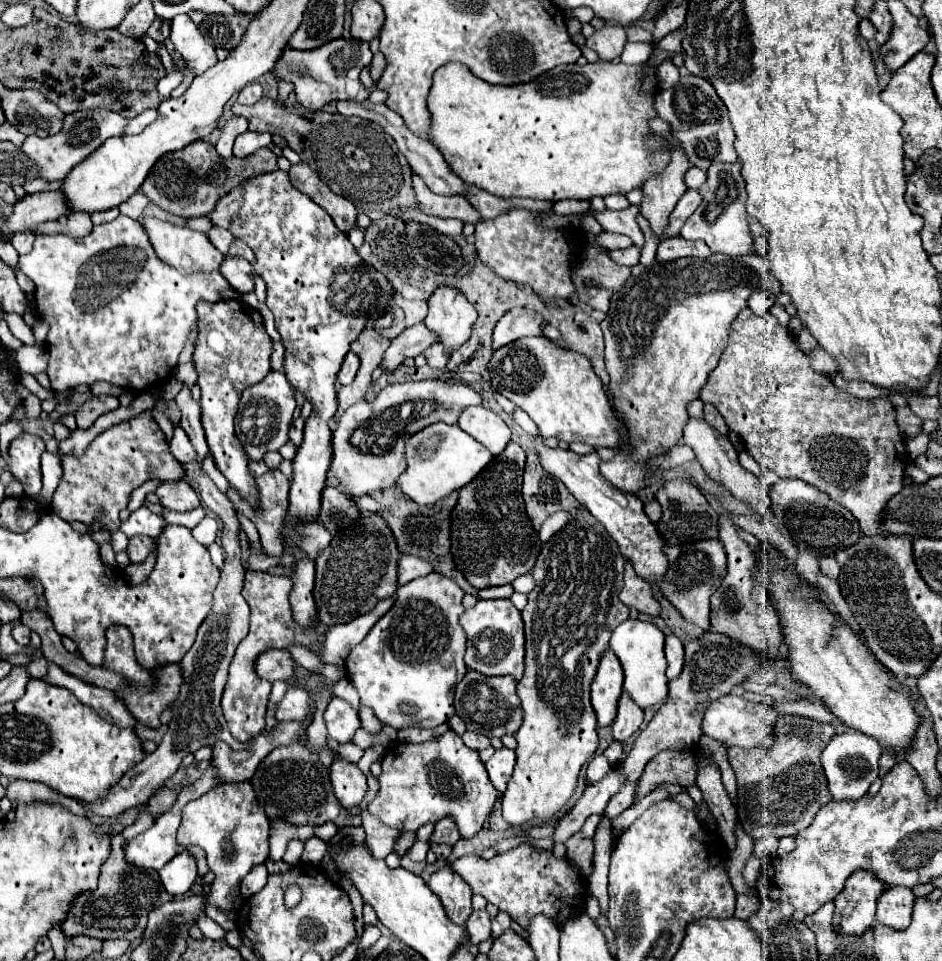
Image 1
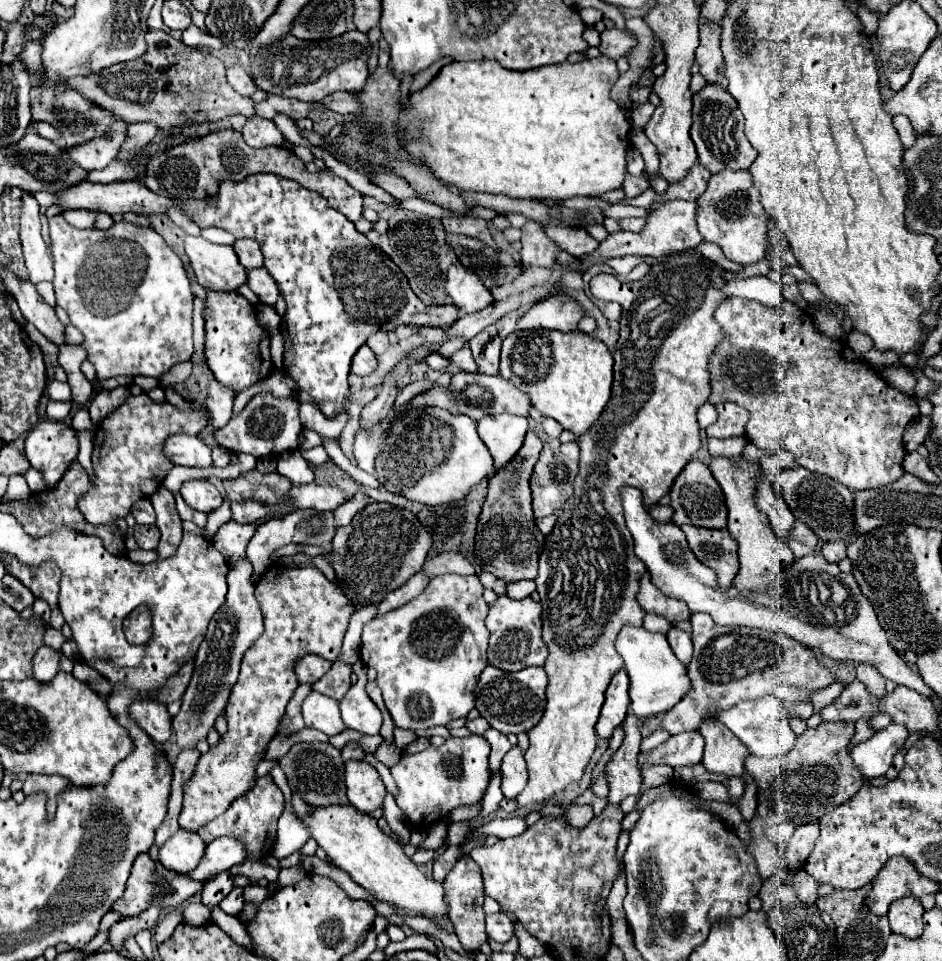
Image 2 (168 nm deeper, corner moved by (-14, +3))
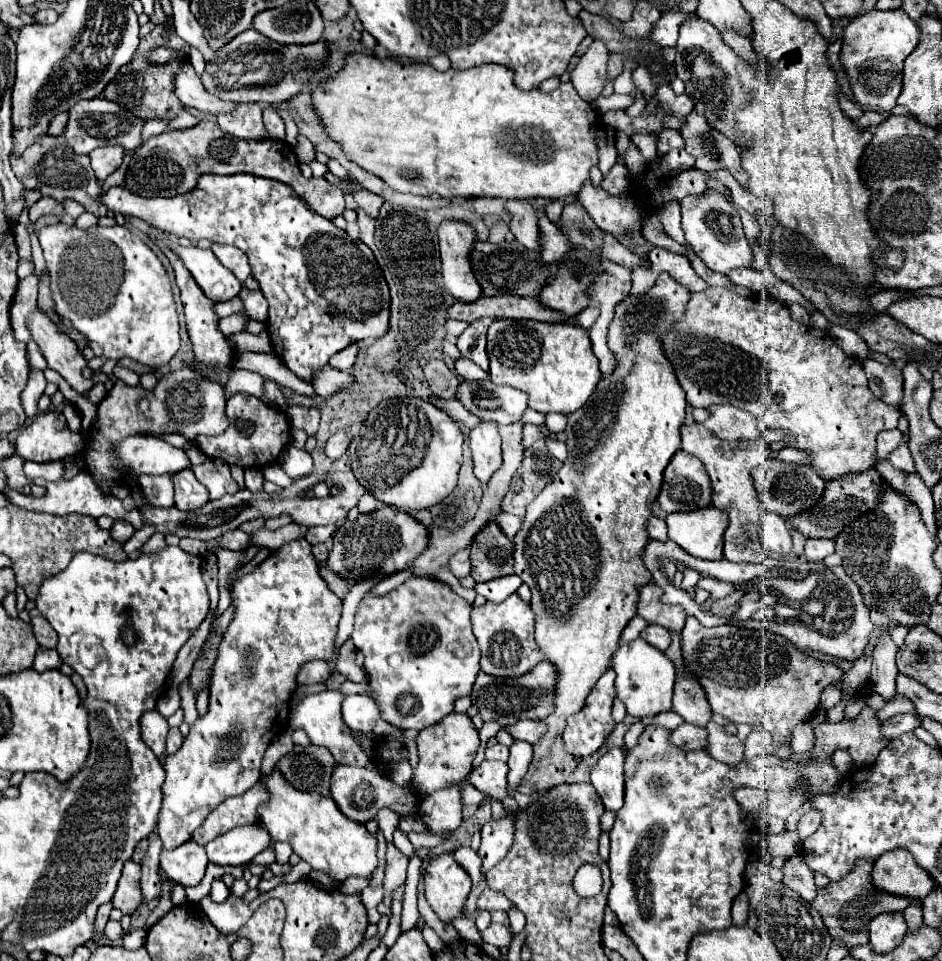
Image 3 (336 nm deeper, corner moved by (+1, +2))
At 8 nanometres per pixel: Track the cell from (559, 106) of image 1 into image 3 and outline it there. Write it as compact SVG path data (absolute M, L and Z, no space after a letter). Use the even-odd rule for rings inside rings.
M349 55L343 69L327 79L323 85L317 85L313 89L313 105L317 109L317 115L321 115L323 125L327 133L341 143L343 153L355 161L365 171L381 177L389 187L393 187L399 193L411 193L411 195L441 195L441 197L499 197L499 199L567 199L571 195L577 195L585 181L589 179L591 167L599 163L597 157L597 131L603 127L601 115L591 109L587 101L583 101L573 83L561 83L555 91L543 93L541 89L519 89L515 85L513 69L501 67L501 65L477 65L471 69L447 69L437 71L435 67L427 63L399 63L393 59L377 59L367 55Z

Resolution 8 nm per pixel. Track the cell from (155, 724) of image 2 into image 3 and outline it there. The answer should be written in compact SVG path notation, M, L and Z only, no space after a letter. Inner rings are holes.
M145 711L141 717L141 739L161 759L165 753L165 737L169 725L157 711Z

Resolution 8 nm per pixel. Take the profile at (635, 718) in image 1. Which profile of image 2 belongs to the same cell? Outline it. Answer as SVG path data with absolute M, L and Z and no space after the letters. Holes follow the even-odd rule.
M628 716L624 722L626 738L616 754L606 764L606 782L608 782L608 802L620 804L626 796L638 796L642 786L640 770L636 768L636 756L640 754L640 730L636 726L636 716Z

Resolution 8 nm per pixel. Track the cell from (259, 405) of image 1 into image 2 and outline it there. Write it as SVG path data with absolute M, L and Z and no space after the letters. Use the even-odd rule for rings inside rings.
M256 394L240 414L234 414L230 422L214 434L218 446L228 448L230 452L244 452L254 458L278 456L286 450L296 450L300 444L302 424L298 418L300 402L296 398L278 400L272 394Z

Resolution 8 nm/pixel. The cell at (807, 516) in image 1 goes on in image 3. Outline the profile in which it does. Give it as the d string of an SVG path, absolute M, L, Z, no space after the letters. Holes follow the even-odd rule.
M773 457L769 461L765 461L765 465L759 465L753 471L753 479L755 479L757 499L759 499L761 507L781 515L783 519L791 519L791 517L797 517L797 515L809 511L823 497L825 485L827 485L825 479L821 479L809 465L783 463Z

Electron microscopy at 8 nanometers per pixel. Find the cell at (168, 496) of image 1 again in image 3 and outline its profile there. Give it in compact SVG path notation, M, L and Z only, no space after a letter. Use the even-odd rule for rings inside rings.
M185 469L173 475L175 483L175 507L181 511L195 511L201 509L209 501L207 489L195 479L191 469Z

